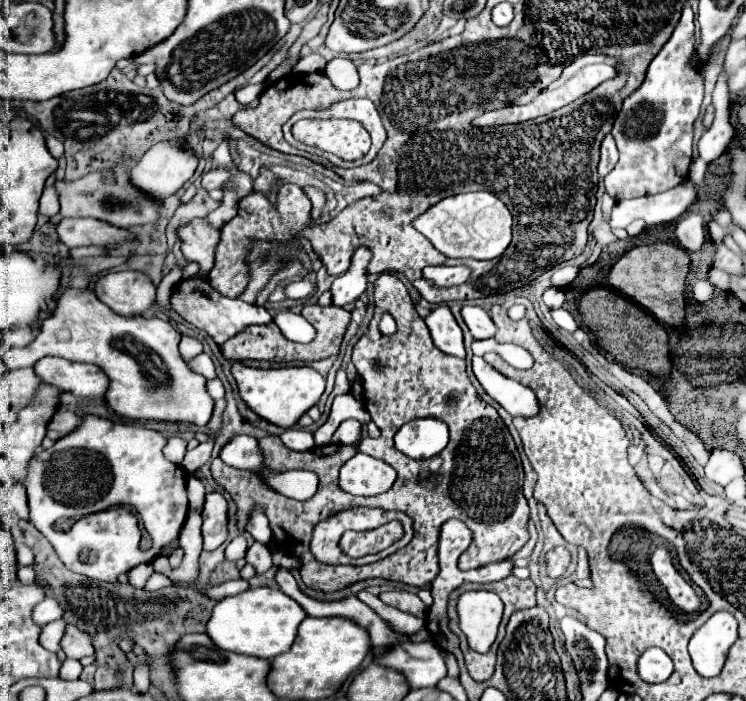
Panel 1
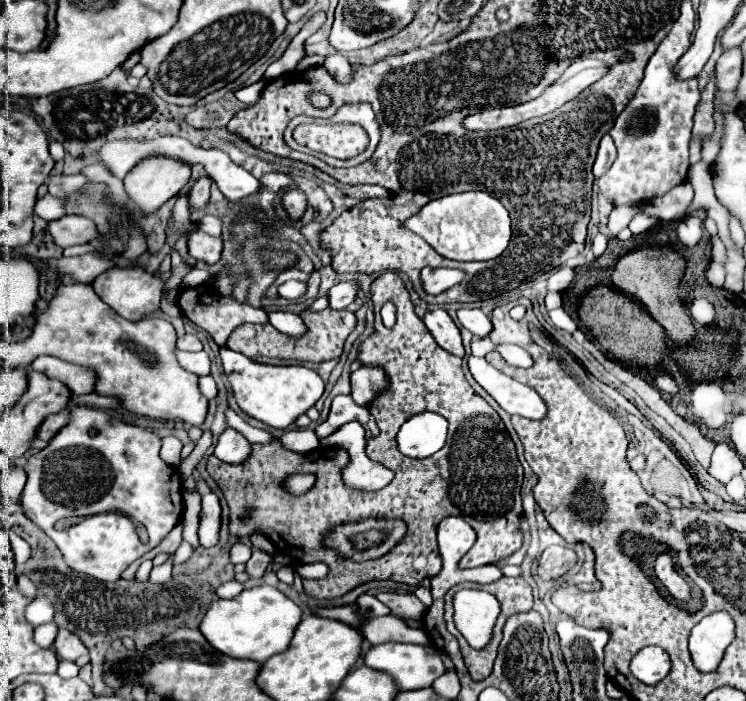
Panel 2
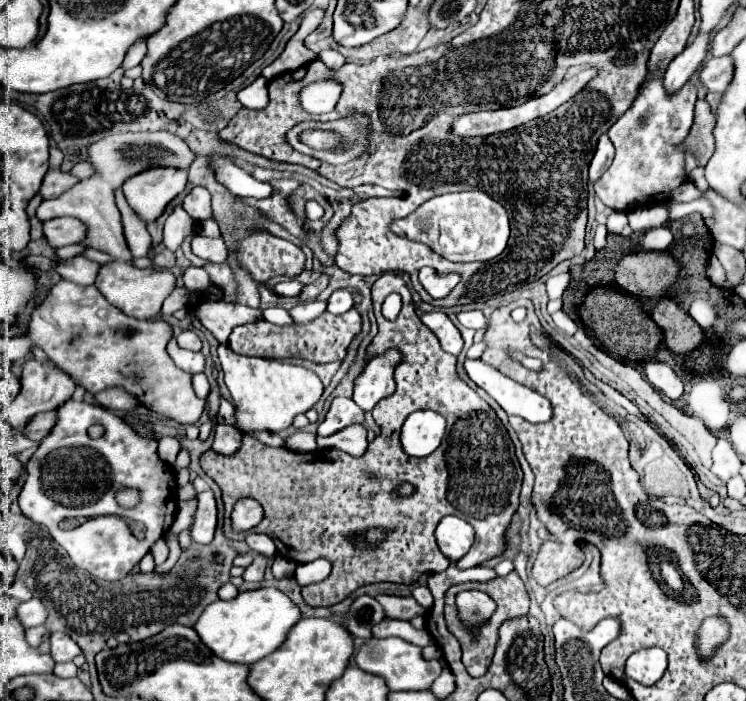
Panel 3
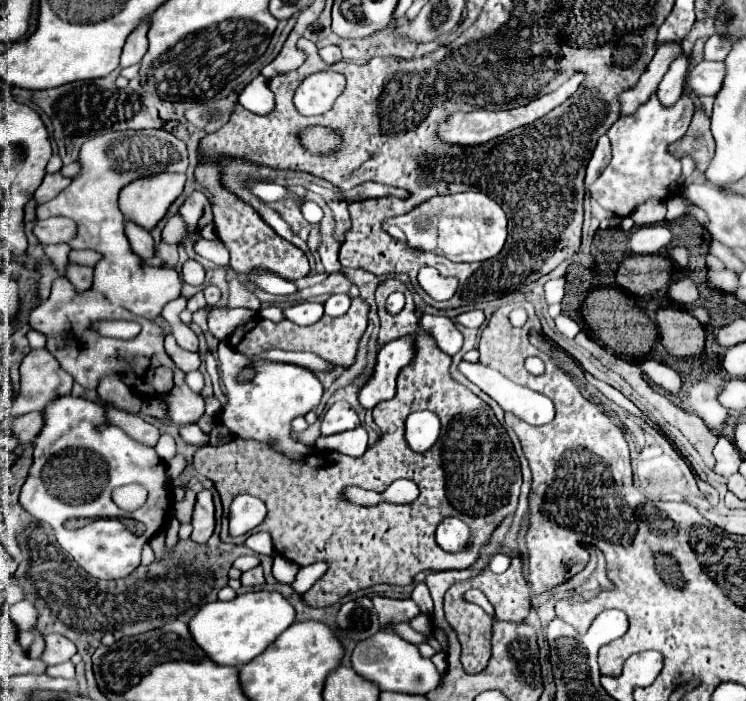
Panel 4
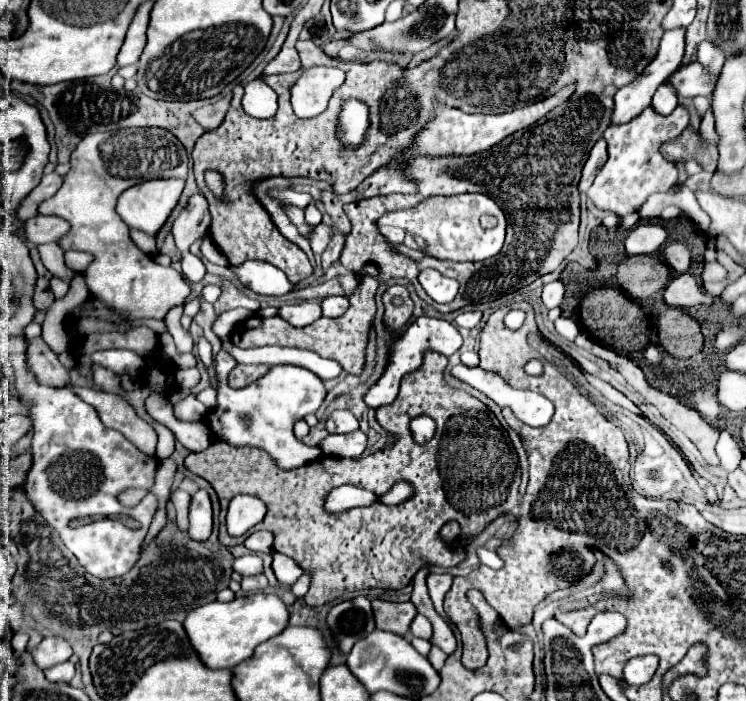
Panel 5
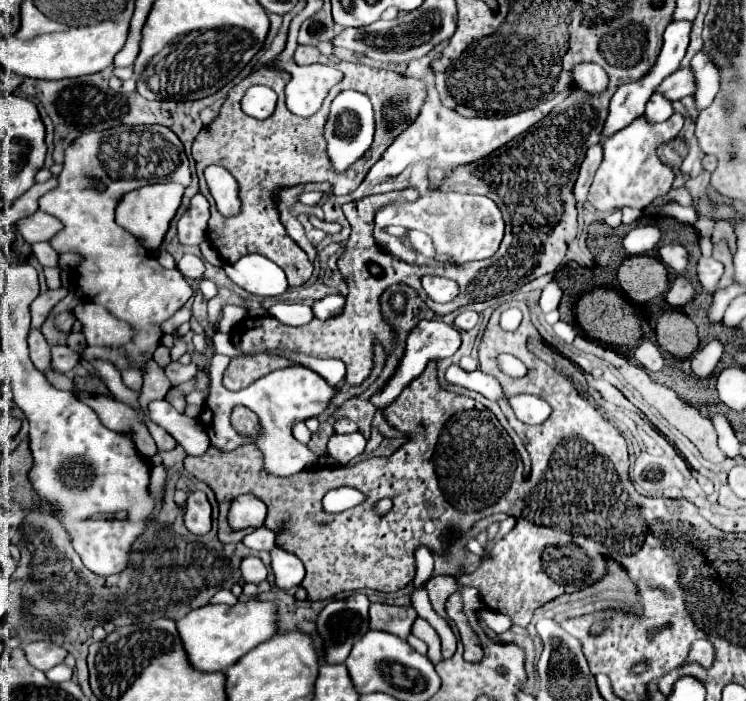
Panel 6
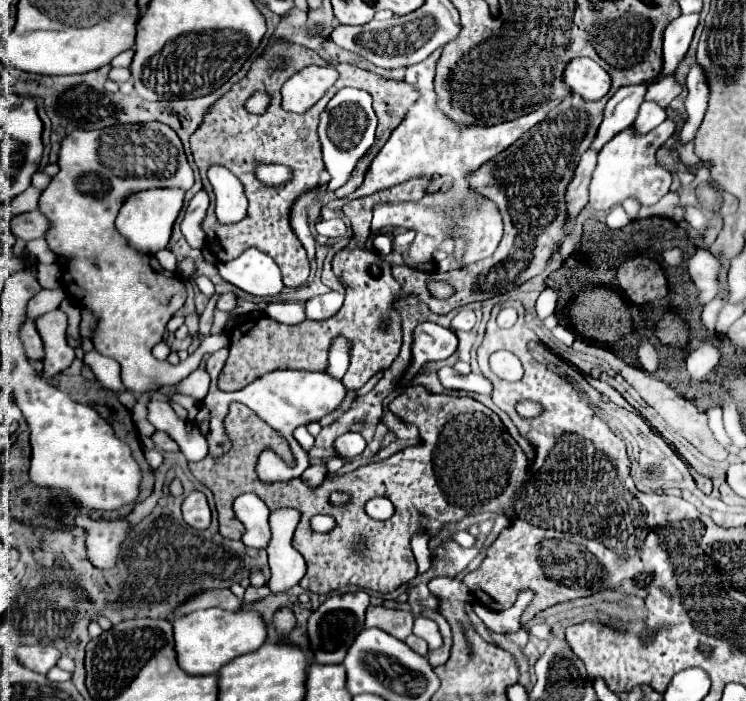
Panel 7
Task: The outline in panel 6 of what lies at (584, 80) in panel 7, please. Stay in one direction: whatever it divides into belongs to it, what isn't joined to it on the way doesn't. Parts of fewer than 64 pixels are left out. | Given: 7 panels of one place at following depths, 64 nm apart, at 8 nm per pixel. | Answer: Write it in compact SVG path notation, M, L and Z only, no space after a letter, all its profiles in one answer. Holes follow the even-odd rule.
M582 62L572 68L574 86L584 90L590 96L598 96L608 88L608 76L602 66L594 62Z

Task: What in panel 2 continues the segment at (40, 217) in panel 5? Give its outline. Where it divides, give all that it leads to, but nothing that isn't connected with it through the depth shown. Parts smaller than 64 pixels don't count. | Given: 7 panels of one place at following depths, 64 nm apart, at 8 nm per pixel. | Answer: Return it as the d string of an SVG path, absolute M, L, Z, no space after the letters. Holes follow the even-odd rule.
M62 216L58 220L48 222L46 230L52 236L54 244L58 244L60 248L68 248L74 244L86 244L98 238L94 222L82 216Z

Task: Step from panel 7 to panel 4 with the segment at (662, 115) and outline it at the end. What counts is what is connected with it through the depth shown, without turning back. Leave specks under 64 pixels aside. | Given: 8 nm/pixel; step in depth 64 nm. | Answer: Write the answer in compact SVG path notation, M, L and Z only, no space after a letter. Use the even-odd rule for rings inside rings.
M682 54L672 62L668 74L662 78L662 82L658 86L658 96L660 96L660 102L666 104L668 108L672 106L672 102L676 102L682 96L682 92L684 92L682 80L684 80L684 74L688 72L688 68L690 68L690 58L686 54Z

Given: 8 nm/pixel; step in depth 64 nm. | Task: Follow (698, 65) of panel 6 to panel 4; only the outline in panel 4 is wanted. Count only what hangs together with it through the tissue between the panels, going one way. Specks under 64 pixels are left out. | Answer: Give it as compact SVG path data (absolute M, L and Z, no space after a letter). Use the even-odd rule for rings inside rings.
M714 34L706 40L704 44L704 60L714 60L714 62L724 62L724 58L728 56L730 52L730 42L724 40L722 36Z

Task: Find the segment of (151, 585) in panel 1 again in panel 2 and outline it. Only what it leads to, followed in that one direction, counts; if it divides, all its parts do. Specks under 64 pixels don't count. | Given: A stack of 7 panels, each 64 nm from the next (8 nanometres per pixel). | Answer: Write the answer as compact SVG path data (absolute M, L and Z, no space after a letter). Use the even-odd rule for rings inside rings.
M174 554L170 555L168 560L160 565L155 566L150 572L149 580L154 584L168 582L172 576Z

